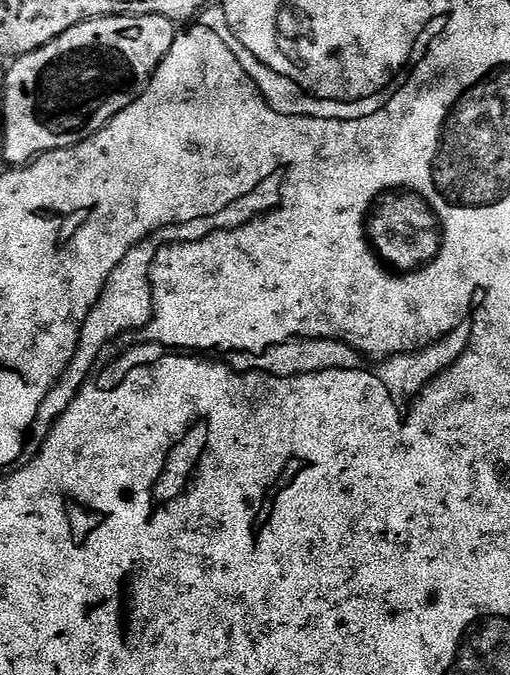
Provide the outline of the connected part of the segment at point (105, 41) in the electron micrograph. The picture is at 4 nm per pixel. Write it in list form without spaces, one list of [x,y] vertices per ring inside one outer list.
[[[100,16],[96,20],[83,20],[78,26],[66,30],[58,38],[54,38],[46,46],[34,50],[25,56],[17,56],[11,61],[12,69],[4,76],[4,156],[9,160],[9,165],[23,166],[31,164],[37,156],[44,156],[54,150],[73,148],[83,140],[90,140],[97,132],[111,122],[126,106],[130,106],[144,93],[158,66],[166,58],[170,46],[174,46],[178,35],[178,28],[173,21],[165,16]]]

